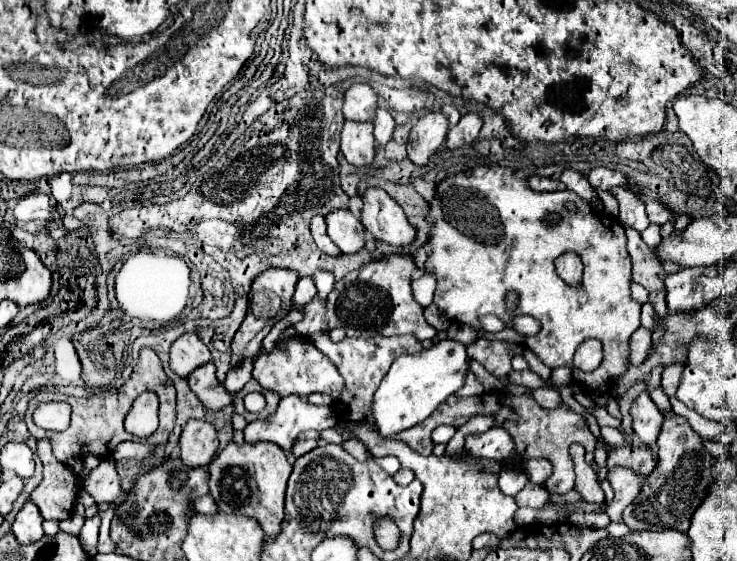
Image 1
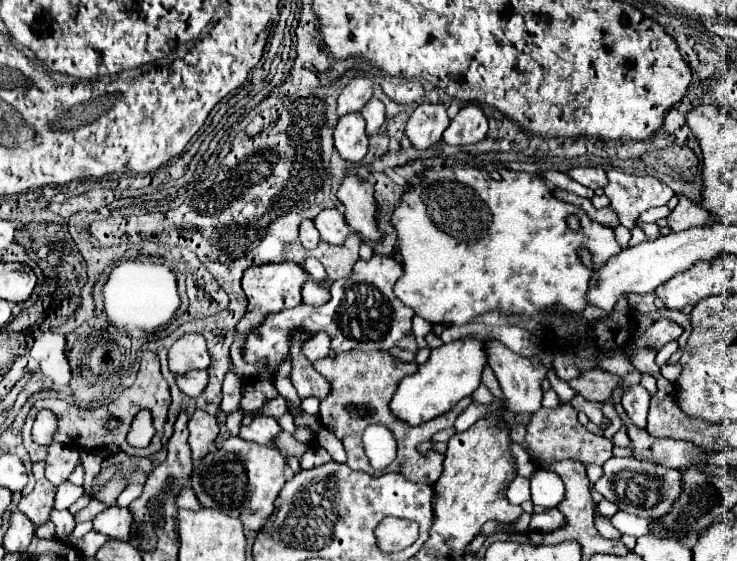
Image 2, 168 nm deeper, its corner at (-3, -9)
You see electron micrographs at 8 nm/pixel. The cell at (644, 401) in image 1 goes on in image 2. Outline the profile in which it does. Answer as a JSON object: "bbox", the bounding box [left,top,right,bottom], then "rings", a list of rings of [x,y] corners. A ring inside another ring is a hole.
{"bbox":[623,385,651,427],"rings":[[[631,385],[629,389],[625,389],[623,393],[623,407],[629,415],[629,419],[637,425],[637,427],[645,427],[645,419],[647,419],[647,407],[649,407],[651,395],[647,393],[647,389],[643,385]]]}

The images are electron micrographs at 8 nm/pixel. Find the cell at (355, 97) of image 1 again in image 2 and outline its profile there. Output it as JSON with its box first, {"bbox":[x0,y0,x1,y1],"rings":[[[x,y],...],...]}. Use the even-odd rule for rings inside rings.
{"bbox":[337,77,373,115],"rings":[[[353,77],[337,97],[337,113],[345,115],[347,111],[361,111],[371,95],[373,81],[369,77]]]}

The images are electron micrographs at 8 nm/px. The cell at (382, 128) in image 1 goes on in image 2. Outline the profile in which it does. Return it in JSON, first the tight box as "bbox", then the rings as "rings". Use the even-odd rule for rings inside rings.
{"bbox":[361,97,385,135],"rings":[[[371,97],[371,99],[365,103],[365,107],[361,109],[361,115],[363,115],[363,119],[367,121],[367,133],[371,135],[371,133],[375,133],[375,131],[383,125],[383,121],[385,121],[385,105],[383,105],[377,97]]]}

